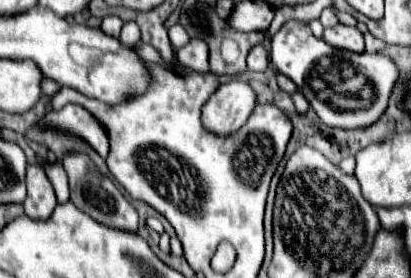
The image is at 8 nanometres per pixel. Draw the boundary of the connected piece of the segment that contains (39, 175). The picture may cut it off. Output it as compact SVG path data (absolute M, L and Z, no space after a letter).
M28 166L28 196L24 200L26 216L32 220L48 220L58 204L52 182L48 180L42 166Z

